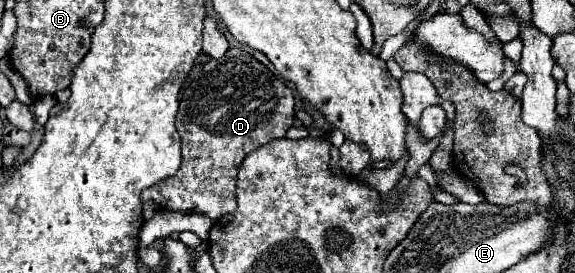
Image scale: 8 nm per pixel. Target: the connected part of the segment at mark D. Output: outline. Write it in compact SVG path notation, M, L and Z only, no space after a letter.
M229 49L221 59L211 59L211 61L207 61L207 63L203 65L203 69L201 69L201 75L199 75L195 81L191 81L191 83L183 89L183 93L181 93L181 103L179 103L179 113L177 113L177 131L179 131L179 135L181 135L183 163L181 163L177 175L173 175L173 177L169 177L169 179L163 179L159 185L153 185L153 187L145 189L145 191L141 193L141 201L143 201L143 203L145 203L145 201L155 201L161 209L167 209L167 211L201 213L201 215L207 215L211 221L217 221L217 219L233 213L233 211L237 209L237 201L235 201L235 181L237 181L237 169L239 169L241 161L243 161L251 151L255 151L255 147L261 147L261 145L269 143L269 141L273 141L273 139L277 139L277 137L283 137L283 135L287 133L287 129L293 125L293 105L295 105L295 101L293 101L293 91L291 91L285 83L281 83L281 79L275 77L275 75L273 75L263 63L259 63L251 53L247 53L247 51L243 51L243 49Z

